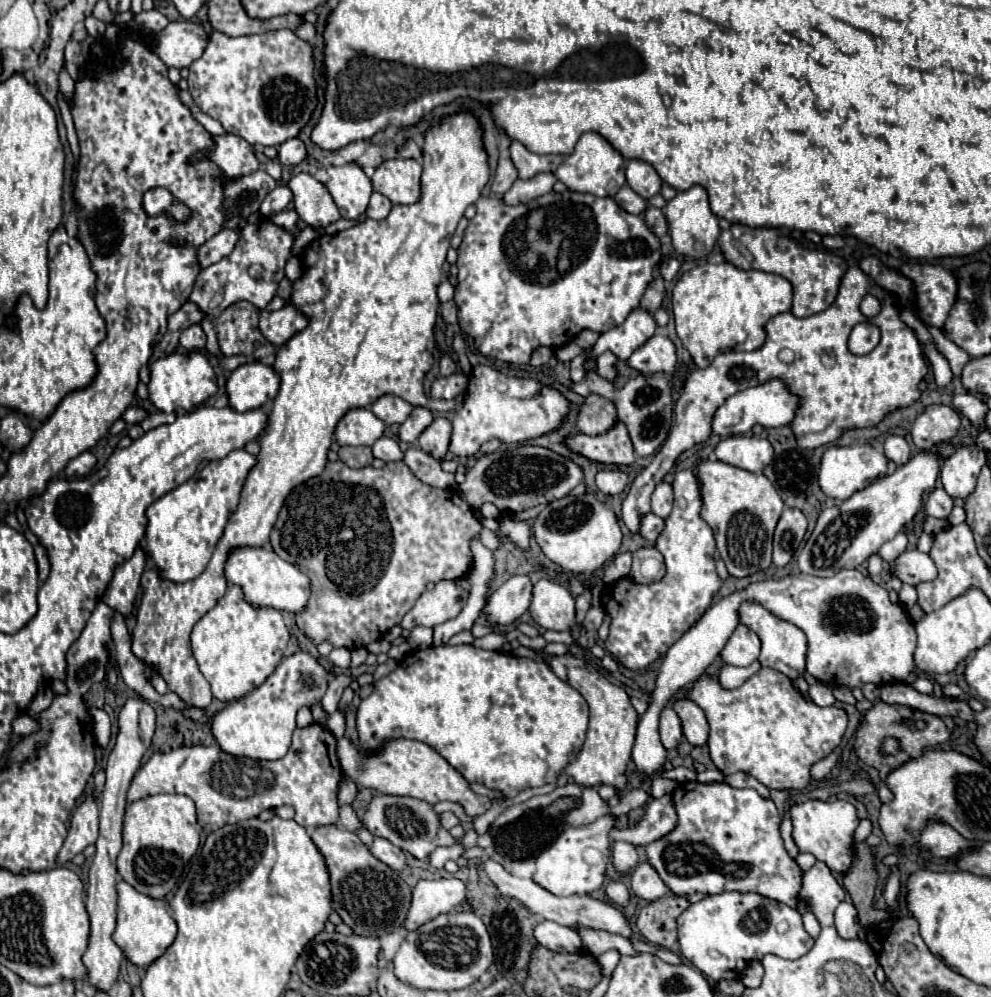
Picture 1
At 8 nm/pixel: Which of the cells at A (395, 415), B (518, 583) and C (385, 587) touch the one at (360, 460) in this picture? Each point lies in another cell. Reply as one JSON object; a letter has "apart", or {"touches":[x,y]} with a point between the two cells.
{"A":"apart","B":"apart","C":{"touches":[353,467]}}

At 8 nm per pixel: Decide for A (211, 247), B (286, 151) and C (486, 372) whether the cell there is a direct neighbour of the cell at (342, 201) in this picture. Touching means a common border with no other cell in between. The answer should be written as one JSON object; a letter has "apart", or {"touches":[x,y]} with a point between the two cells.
{"A":"apart","B":"apart","C":"apart"}

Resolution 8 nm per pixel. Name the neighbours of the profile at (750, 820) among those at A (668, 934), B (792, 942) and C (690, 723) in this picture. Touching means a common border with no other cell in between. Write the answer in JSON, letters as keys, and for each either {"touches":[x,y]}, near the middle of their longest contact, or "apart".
{"A":{"touches":[678,895]},"B":{"touches":[754,893]},"C":"apart"}

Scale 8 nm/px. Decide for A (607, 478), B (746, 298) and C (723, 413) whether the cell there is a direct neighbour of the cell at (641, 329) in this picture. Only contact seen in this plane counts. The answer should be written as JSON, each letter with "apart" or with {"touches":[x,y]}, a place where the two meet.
{"A":"apart","B":"apart","C":"apart"}

